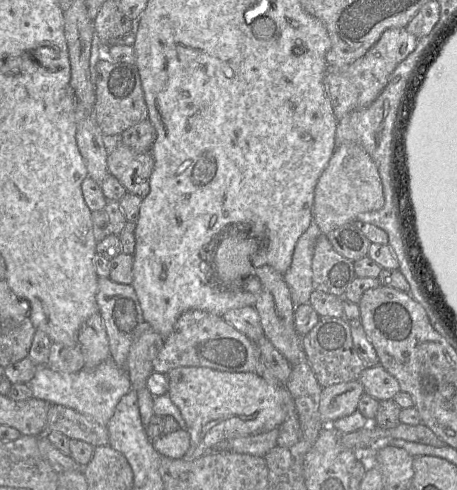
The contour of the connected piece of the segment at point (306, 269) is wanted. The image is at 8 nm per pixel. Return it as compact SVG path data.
M313 217L309 228L298 239L291 266L284 274L295 306L310 304L310 296L314 291L312 260L316 240L320 234L322 233Z

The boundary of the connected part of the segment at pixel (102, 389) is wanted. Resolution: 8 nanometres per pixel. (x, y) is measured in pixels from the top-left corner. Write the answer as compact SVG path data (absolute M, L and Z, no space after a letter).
M111 357L95 368L83 367L75 373L37 366L34 377L26 385L32 390L33 398L71 408L104 426L108 425L121 398L132 390L127 369L117 366Z

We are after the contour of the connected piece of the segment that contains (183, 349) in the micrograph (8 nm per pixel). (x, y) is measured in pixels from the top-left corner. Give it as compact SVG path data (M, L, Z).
M188 310L177 319L171 334L153 361L153 372L167 374L177 367L208 367L225 372L260 373L261 357L254 342L223 317L202 310Z

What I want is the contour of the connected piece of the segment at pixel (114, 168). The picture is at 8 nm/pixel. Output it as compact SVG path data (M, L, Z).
M103 135L104 145L108 151L108 171L119 180L127 193L143 199L150 192L154 158L151 151L139 152L124 145L120 137L121 135Z

